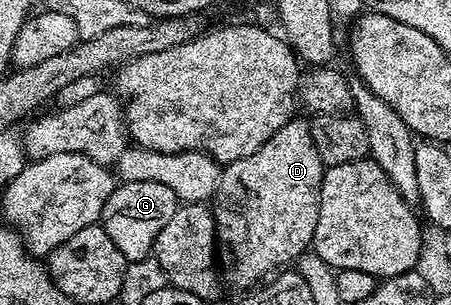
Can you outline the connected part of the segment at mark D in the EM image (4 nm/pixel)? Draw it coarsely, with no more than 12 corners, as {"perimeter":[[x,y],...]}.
{"perimeter":[[310,123],[222,167],[224,275],[253,288],[308,250],[323,170]]}

